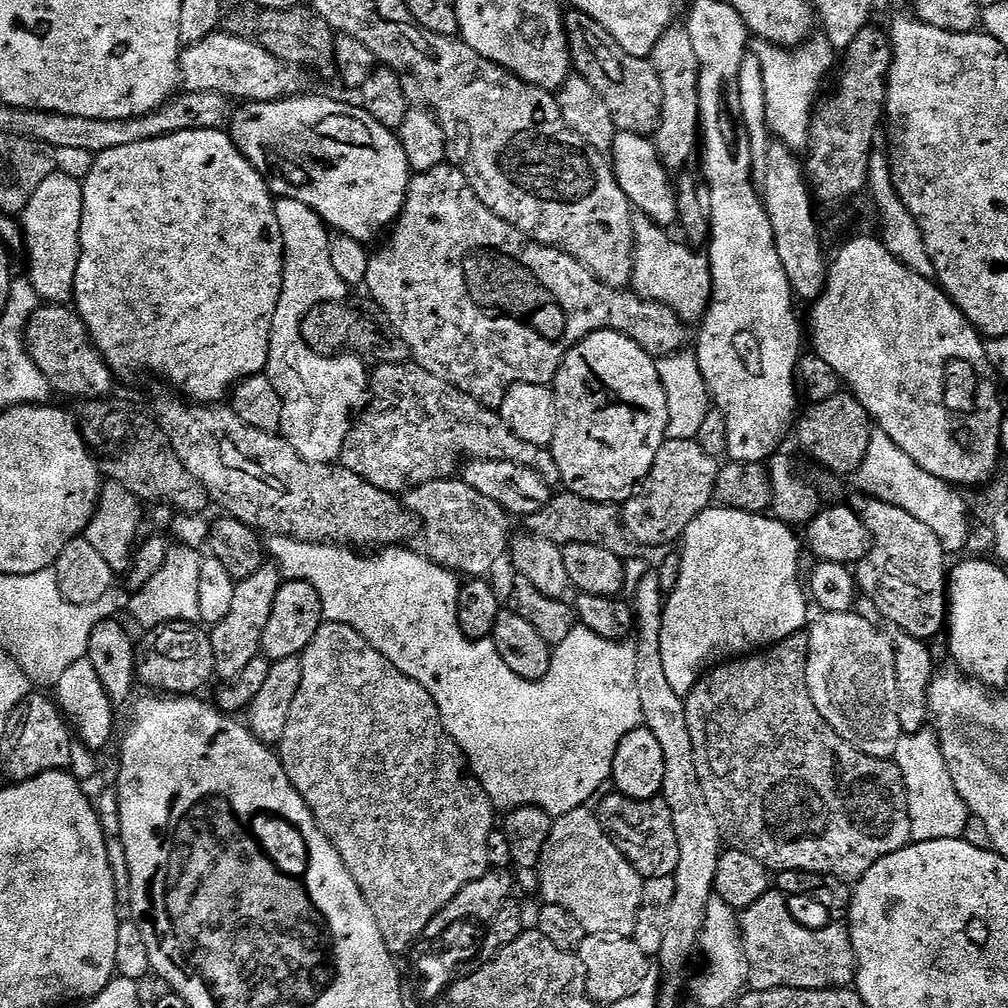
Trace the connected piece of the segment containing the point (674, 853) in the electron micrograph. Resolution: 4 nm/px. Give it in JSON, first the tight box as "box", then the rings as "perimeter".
{"box":[595,794,678,880],"perimeter":[[[611,794],[595,809],[602,822],[602,830],[618,846],[618,850],[645,880],[675,876],[678,870],[678,834],[674,834],[674,818],[663,798],[635,800],[629,796]]]}

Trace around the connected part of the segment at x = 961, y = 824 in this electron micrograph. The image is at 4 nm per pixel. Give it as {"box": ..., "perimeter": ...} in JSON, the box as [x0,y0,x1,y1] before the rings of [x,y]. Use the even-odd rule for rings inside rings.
{"box":[894,731,970,841],"perimeter":[[[935,731],[905,732],[898,742],[894,759],[898,770],[902,770],[902,778],[908,791],[913,841],[961,839],[970,813],[954,786],[950,770],[946,766],[946,758],[940,749],[940,738]]]}

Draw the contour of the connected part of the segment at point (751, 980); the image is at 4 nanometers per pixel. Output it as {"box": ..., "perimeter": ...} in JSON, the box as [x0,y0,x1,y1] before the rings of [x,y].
{"box":[739,890,856,991],"perimeter":[[[769,890],[754,906],[743,909],[739,917],[740,942],[744,946],[746,961],[746,980],[755,991],[774,990],[775,988],[848,988],[856,979],[856,955],[852,949],[851,931],[843,923],[828,922],[825,928],[807,928],[792,917],[788,909],[789,897],[779,890]]]}

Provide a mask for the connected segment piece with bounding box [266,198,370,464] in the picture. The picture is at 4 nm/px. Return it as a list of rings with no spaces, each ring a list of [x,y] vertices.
[[[280,198],[276,200],[276,213],[284,243],[284,281],[270,330],[270,354],[266,374],[270,382],[274,382],[274,390],[278,390],[278,398],[282,398],[282,426],[279,435],[284,437],[284,441],[298,455],[306,458],[306,462],[335,464],[344,450],[354,417],[369,403],[370,368],[361,357],[351,354],[315,356],[301,338],[300,327],[304,316],[310,314],[310,310],[314,310],[314,306],[319,304],[339,304],[347,301],[350,285],[342,282],[342,278],[338,278],[338,273],[334,270],[334,262],[330,259],[330,229],[317,212],[310,210],[306,202]]]

